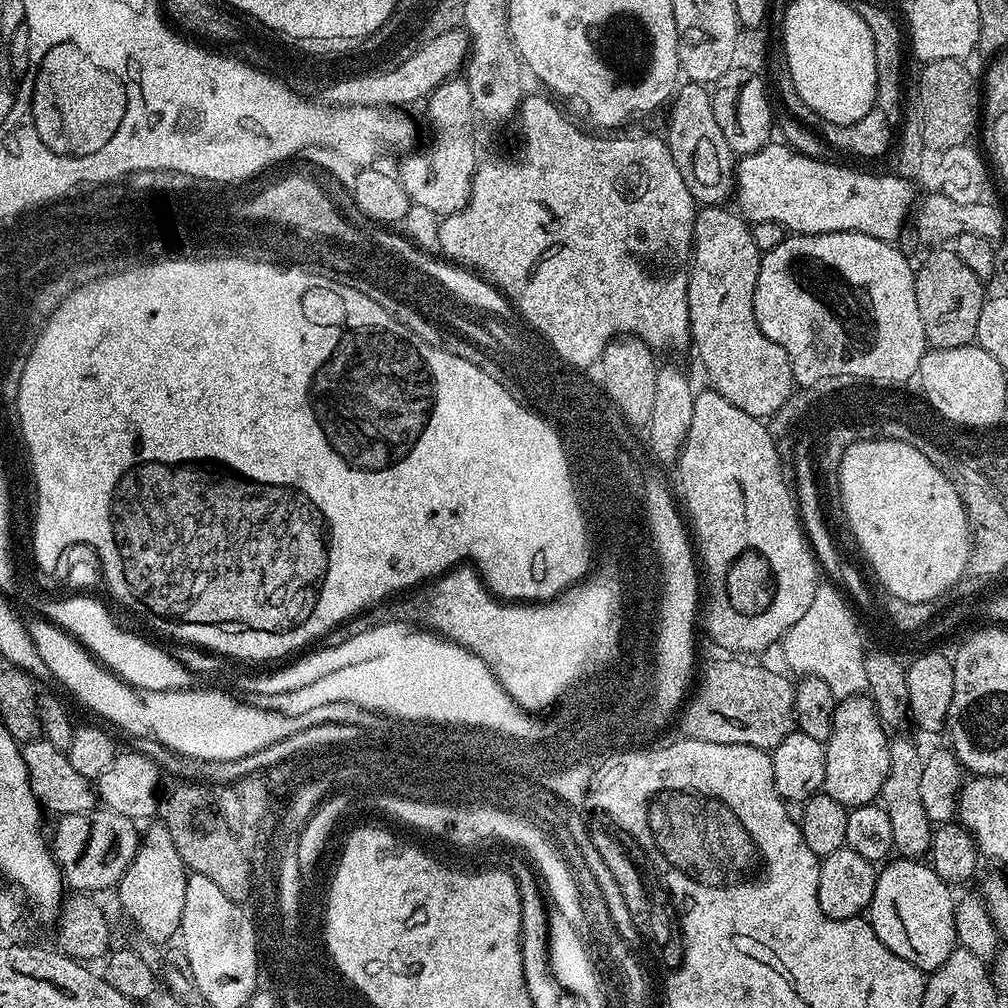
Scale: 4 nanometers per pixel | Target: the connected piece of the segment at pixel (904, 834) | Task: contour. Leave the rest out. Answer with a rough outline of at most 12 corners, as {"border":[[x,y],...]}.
{"border":[[912,740],[889,743],[890,774],[878,797],[890,814],[893,849],[920,858],[934,825],[922,806]]}

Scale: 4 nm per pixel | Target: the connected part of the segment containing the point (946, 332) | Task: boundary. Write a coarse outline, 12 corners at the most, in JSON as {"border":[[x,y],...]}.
{"border":[[940,246],[915,269],[932,348],[975,341],[986,284]]}

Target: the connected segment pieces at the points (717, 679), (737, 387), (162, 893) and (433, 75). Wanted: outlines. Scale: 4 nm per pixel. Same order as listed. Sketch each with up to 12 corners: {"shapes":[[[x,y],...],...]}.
{"shapes":[[[724,658],[678,716],[689,740],[771,750],[796,728],[793,681]],[[728,206],[696,213],[691,347],[711,387],[770,418],[790,358],[754,318],[760,248]],[[160,822],[120,879],[146,939],[180,931],[190,872]],[[450,29],[388,76],[332,89],[332,106],[411,100],[453,79],[470,36]]]}

